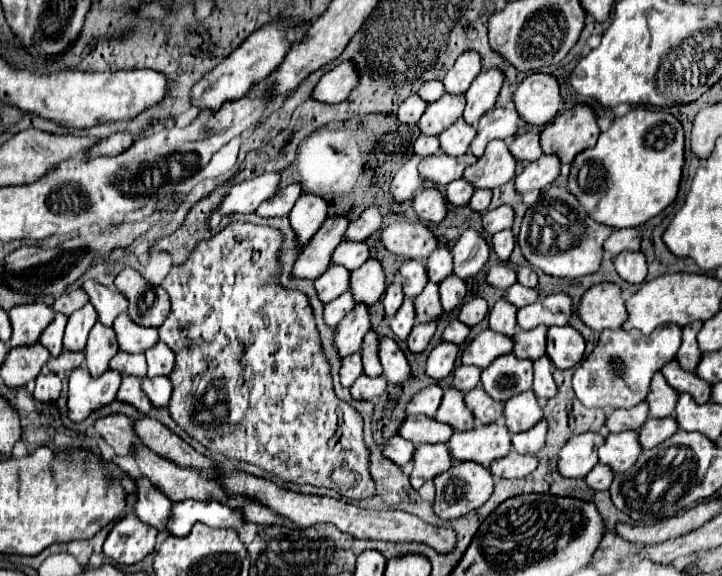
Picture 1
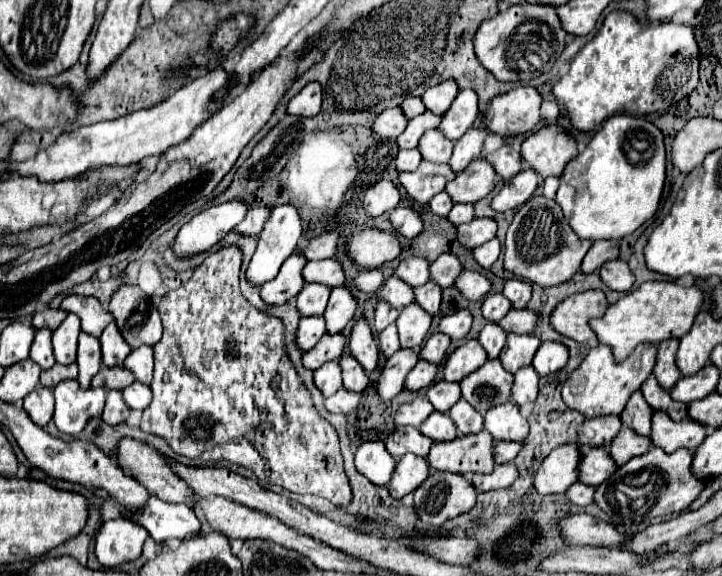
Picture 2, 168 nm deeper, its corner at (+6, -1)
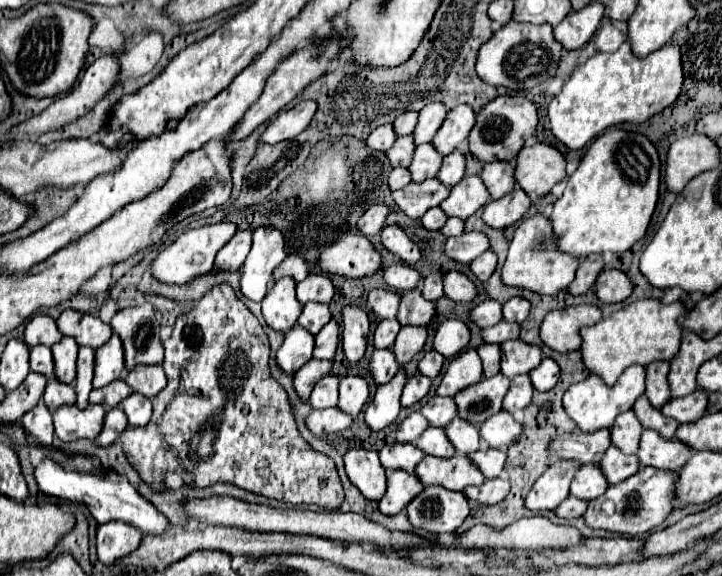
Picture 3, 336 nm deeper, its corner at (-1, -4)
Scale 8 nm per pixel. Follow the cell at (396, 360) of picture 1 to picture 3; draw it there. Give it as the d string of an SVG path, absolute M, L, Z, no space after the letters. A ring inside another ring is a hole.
M357 305L343 307L343 333L341 343L345 349L345 357L351 365L357 365L367 351L367 337L369 337L369 317Z

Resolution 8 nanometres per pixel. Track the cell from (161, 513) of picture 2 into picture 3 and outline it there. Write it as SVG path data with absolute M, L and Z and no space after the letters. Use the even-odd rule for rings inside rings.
M45 457L37 467L35 467L35 481L39 489L47 495L63 497L69 501L79 501L85 503L91 511L91 515L97 519L97 523L109 523L109 521L123 521L131 527L141 529L143 533L153 533L153 535L163 535L171 525L169 519L157 511L157 507L147 501L123 475L109 473L109 477L97 477L89 473L77 473L73 469L65 469Z

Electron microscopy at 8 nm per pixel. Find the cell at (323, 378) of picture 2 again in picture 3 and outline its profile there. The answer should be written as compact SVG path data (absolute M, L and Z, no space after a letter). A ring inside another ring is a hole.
M325 375L313 389L309 403L313 409L327 409L335 407L339 401L339 377L337 375Z

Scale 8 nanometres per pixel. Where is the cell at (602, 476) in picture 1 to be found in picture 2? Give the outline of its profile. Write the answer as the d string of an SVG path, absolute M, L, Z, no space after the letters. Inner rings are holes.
M576 482L576 484L572 484L572 486L566 490L566 496L568 496L568 500L570 500L572 504L576 504L576 506L588 506L588 504L592 504L594 488Z

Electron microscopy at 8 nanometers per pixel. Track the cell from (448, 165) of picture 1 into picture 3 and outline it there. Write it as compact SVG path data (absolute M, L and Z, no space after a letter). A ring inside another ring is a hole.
M437 177L425 179L421 183L409 183L407 187L393 193L399 209L413 219L421 219L427 209L441 205L445 197L449 197L449 187L443 185Z

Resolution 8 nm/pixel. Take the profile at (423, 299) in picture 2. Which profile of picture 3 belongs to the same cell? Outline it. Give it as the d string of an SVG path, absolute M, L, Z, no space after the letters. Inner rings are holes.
M419 289L403 295L397 319L401 325L427 325L435 315L435 303L425 299Z

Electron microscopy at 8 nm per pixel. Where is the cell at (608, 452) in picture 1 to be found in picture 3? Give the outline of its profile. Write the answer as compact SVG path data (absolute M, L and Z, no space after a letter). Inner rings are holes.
M589 463L589 465L581 465L575 479L571 481L571 495L587 497L591 501L591 499L601 497L607 491L607 487L609 483L601 467Z

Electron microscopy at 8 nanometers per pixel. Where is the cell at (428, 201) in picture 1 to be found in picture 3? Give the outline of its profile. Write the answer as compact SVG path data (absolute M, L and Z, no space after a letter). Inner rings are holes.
M387 225L387 227L383 227L381 239L383 239L385 249L395 253L405 263L413 265L413 263L419 261L421 249L419 249L419 245L411 237L407 237L407 233L403 231L401 225Z

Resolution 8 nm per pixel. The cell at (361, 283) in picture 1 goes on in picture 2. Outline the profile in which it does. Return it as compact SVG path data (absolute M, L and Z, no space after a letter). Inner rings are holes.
M338 286L330 294L330 302L324 310L326 320L326 334L338 334L354 316L356 312L356 300L352 292L346 286Z

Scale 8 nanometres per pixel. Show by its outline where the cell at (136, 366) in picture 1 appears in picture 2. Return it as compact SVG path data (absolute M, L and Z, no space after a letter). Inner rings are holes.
M114 366L114 368L102 368L90 382L92 388L106 388L106 390L124 390L126 386L130 386L134 382L134 376L130 374L130 370L122 368L122 366Z

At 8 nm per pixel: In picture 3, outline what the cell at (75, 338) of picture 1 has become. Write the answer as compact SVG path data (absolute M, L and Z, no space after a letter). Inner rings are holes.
M63 337L51 347L51 351L55 359L55 377L65 383L73 383L77 377L77 341L73 337Z

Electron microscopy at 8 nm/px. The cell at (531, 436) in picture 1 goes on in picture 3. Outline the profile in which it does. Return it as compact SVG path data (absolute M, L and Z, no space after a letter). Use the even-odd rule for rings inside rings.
M481 449L469 455L471 461L475 461L475 465L481 469L481 473L485 473L487 479L493 477L501 477L505 471L505 463L507 463L507 451L501 449Z

